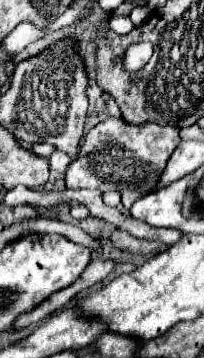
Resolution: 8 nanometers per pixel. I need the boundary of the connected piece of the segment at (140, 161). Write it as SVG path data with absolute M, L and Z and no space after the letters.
M108 117L86 133L78 157L66 171L66 189L100 189L102 193L118 189L122 193L122 205L130 209L134 201L158 185L166 161L178 143L178 127L162 127L158 123L148 123L148 127L132 127L126 121Z

